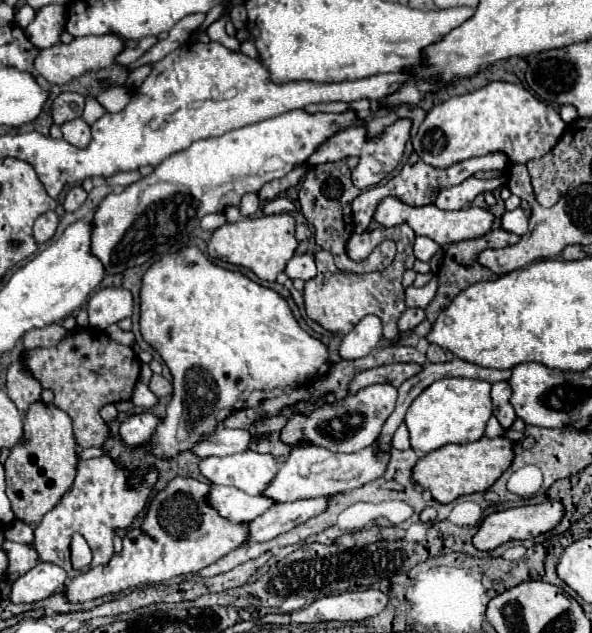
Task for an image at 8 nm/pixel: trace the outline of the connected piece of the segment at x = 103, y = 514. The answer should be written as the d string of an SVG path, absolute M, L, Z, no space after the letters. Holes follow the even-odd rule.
M104 455L104 457L98 457L98 459L80 461L80 463L78 463L78 473L76 473L76 479L74 479L70 491L68 491L68 493L56 503L56 507L54 507L52 511L48 511L48 513L42 517L42 521L34 527L34 535L36 535L36 537L34 537L34 547L36 547L38 555L40 555L40 559L42 559L42 561L48 561L48 563L54 563L54 565L60 565L62 569L66 569L68 577L76 577L78 573L88 571L88 569L92 569L92 567L96 567L96 565L100 565L100 563L106 565L106 561L110 561L110 557L114 555L112 537L114 537L114 533L116 533L116 527L118 527L118 529L130 527L130 523L134 521L134 517L136 517L140 511L144 511L146 501L148 501L148 493L150 493L152 485L154 485L156 479L158 479L158 473L152 469L152 471L142 479L142 483L138 483L138 485L128 485L128 483L126 483L128 475L130 475L128 471L116 469L116 467L114 467L114 461L112 461L110 457L106 457L106 455ZM74 533L80 533L80 535L86 539L86 543L90 545L90 549L92 549L92 563L88 565L88 569L80 569L80 571L72 569L72 563L70 563L70 539L72 539Z

